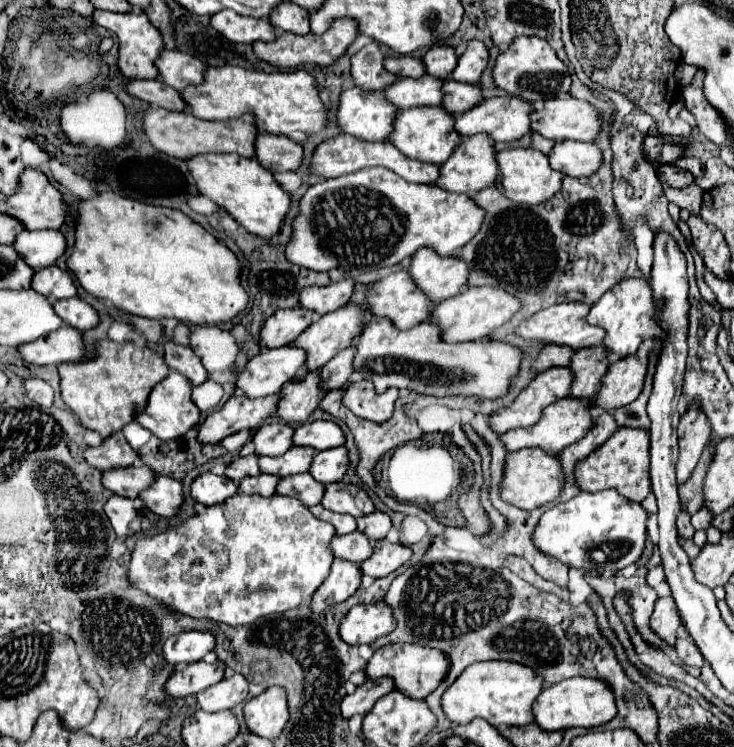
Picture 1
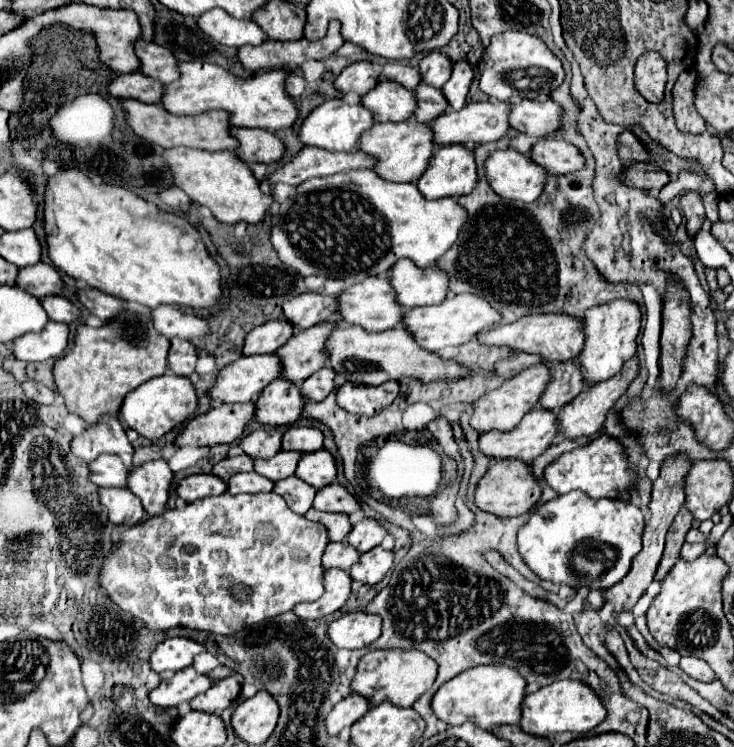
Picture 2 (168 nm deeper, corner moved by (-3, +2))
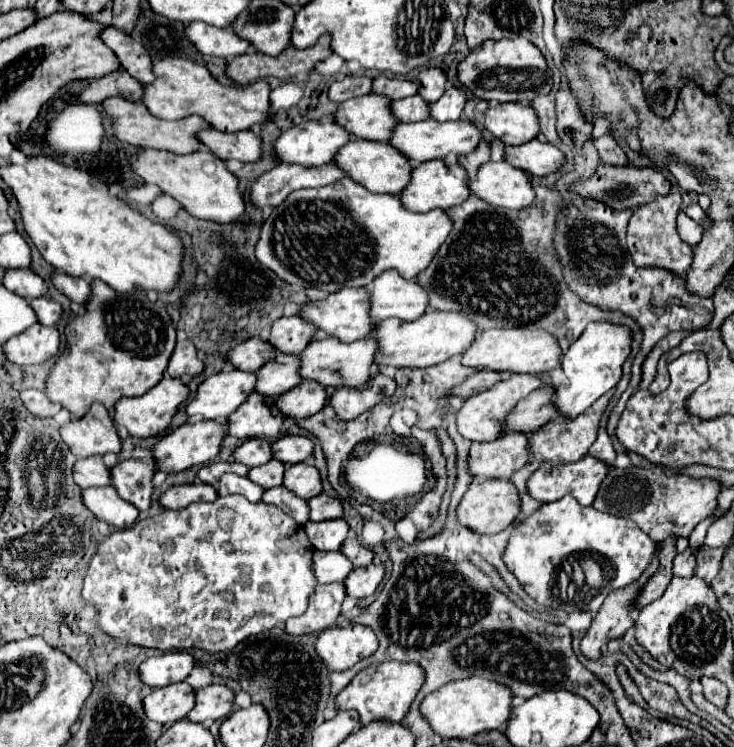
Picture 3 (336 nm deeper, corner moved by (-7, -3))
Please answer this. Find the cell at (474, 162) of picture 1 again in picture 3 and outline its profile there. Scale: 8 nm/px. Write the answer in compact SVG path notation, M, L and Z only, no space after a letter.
M432 159L426 163L420 163L412 169L412 177L410 183L402 189L402 193L398 195L404 209L408 211L430 211L434 207L438 209L450 209L460 205L462 201L466 201L470 195L468 187L466 187L466 171L462 165L458 163L446 163L442 159Z

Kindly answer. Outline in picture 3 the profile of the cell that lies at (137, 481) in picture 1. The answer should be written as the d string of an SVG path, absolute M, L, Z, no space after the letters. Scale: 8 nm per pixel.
M98 455L78 459L76 465L72 467L72 477L74 477L74 483L82 489L110 485L110 469L104 465L102 457Z

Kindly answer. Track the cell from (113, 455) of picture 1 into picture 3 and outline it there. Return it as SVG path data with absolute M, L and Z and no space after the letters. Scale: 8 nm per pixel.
M92 403L84 417L72 417L70 423L62 425L60 435L72 453L104 455L120 453L122 447L112 417L100 403Z

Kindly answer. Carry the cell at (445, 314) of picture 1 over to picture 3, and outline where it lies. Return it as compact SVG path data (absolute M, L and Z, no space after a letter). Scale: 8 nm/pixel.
M430 311L414 321L400 321L400 319L384 319L374 323L372 339L378 341L376 349L376 365L378 367L432 367L456 353L464 353L476 335L476 325L468 321L464 313L444 313L444 311Z

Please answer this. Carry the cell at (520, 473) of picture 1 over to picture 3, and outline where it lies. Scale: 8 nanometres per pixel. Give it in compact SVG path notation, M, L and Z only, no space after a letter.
M482 479L478 483L472 481L472 485L464 493L460 505L456 507L458 523L468 527L470 531L476 531L476 533L482 533L482 535L500 533L502 529L506 529L516 519L518 513L520 513L518 491L506 479Z

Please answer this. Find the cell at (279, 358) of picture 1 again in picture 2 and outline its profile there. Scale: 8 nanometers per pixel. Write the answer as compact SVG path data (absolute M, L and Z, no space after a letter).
M276 354L242 356L236 362L224 366L216 384L208 392L212 400L222 402L250 402L282 374L282 364Z

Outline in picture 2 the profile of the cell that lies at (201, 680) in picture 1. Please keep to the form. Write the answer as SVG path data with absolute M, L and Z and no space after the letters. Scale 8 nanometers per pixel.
M190 666L176 672L172 678L162 680L162 684L150 692L150 702L160 708L172 708L192 700L196 694L206 692L210 686L212 686L212 678L198 674Z

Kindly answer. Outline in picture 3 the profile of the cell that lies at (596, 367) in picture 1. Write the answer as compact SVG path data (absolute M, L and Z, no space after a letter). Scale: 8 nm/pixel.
M540 387L524 397L504 419L504 433L532 433L548 423L556 415L556 409L552 407L552 395L554 387Z

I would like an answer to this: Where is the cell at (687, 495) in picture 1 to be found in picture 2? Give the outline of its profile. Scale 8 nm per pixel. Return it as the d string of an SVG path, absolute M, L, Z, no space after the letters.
M682 506L682 510L676 514L676 518L668 530L666 550L664 550L664 556L658 566L658 574L656 574L658 578L664 578L668 574L668 570L676 564L676 560L680 556L680 548L684 544L684 536L690 530L690 526L692 526L692 512L688 512L688 508Z

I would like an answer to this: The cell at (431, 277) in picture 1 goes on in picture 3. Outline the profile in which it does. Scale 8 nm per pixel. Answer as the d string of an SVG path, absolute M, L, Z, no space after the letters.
M384 271L368 287L370 293L370 319L380 321L396 317L402 321L414 321L428 307L426 291L416 283L402 279L396 271Z

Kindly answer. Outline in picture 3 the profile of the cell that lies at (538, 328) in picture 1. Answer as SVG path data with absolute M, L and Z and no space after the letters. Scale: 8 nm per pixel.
M514 327L514 329L486 329L480 333L478 339L472 341L468 351L462 355L462 365L472 369L488 369L498 373L546 373L560 365L562 351L556 343L556 339L546 331L534 331L526 327Z

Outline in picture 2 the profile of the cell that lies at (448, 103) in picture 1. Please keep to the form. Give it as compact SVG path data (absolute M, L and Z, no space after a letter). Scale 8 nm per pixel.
M420 84L416 88L416 98L418 98L418 108L414 112L418 122L428 122L436 120L444 110L448 110L448 100L444 100L444 92L440 88L432 88L428 84Z

